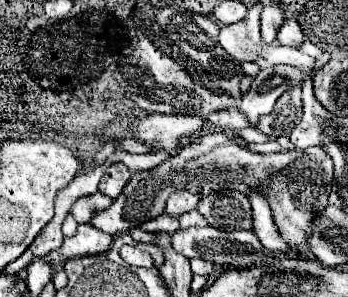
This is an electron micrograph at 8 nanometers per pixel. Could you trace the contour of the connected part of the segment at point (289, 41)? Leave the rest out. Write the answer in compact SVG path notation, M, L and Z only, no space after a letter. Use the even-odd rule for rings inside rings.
M288 18L284 22L284 26L280 28L278 32L278 42L282 46L292 46L292 48L300 48L304 42L306 42L306 36L300 28L300 24L294 20L294 18Z

